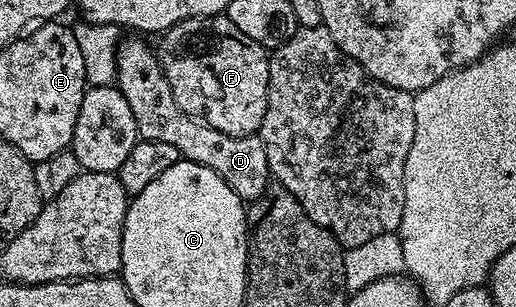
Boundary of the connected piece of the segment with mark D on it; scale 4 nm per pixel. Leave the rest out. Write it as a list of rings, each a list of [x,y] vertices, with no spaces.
[[[127,40],[121,46],[118,53],[116,84],[118,90],[128,99],[128,107],[132,107],[132,119],[136,119],[136,131],[139,138],[143,141],[169,143],[172,147],[176,147],[179,158],[195,161],[206,165],[212,171],[216,171],[216,175],[220,175],[220,179],[224,179],[224,183],[228,183],[228,187],[232,187],[232,191],[236,191],[236,195],[244,203],[262,197],[264,191],[270,188],[272,178],[268,167],[268,151],[264,151],[261,136],[233,137],[232,135],[224,135],[224,131],[216,131],[205,121],[187,115],[176,103],[176,99],[172,95],[172,87],[168,87],[166,72],[162,69],[162,64],[158,62],[157,52],[151,46],[149,49],[142,41],[129,41]]]

